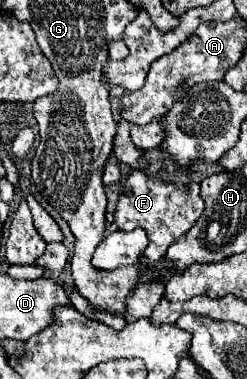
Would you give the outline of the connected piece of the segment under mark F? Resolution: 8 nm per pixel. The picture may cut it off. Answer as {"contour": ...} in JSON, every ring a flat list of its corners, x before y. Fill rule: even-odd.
{"contour":[[132,170,118,200,116,226,118,230,124,232,130,232,134,228,144,228,150,240,148,248,144,250,144,256,150,262,154,262,164,256,164,250,168,250,168,246,176,238,180,238,194,226,194,222,200,218,200,212,204,212,200,184,166,184,160,180,148,180,144,172]]}

